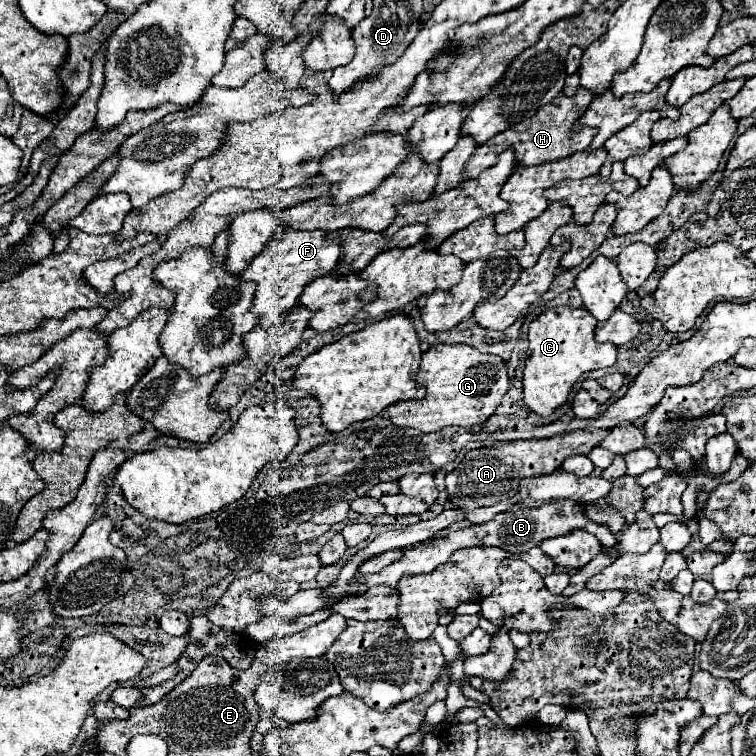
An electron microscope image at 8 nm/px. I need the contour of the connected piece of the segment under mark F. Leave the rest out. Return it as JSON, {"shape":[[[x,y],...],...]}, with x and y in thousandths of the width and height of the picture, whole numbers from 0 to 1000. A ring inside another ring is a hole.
{"shape":[[[380,302],[372,312],[372,323],[351,323],[351,328],[332,344],[332,349],[316,362],[321,370],[340,373],[335,413],[345,418],[345,431],[372,429],[377,415],[393,402],[403,376],[425,362],[443,357],[451,339],[451,317],[435,315],[427,304],[388,304]]]}

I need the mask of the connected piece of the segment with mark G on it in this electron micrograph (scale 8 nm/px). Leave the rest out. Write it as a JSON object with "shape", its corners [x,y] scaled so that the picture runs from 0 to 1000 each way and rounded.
{"shape":[[[573,455],[560,466],[552,505],[565,513],[560,529],[530,529],[512,540],[520,561],[552,566],[562,574],[581,571],[589,563],[634,563],[660,537],[671,519],[671,484],[660,471],[639,468],[618,455]]]}

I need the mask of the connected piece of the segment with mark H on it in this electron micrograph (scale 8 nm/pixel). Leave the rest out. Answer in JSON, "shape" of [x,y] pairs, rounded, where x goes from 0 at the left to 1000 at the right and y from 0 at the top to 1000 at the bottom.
{"shape":[[[763,114],[761,124],[758,127],[747,127],[745,122],[739,122],[731,135],[716,140],[710,146],[710,151],[705,151],[702,156],[694,156],[692,161],[681,164],[681,167],[673,167],[671,172],[665,172],[663,177],[652,180],[647,188],[636,190],[626,209],[620,212],[620,220],[615,225],[615,235],[631,235],[636,230],[636,225],[647,222],[655,217],[655,212],[649,212],[655,204],[671,198],[673,193],[681,196],[681,206],[684,206],[684,214],[687,217],[694,217],[694,220],[708,220],[708,217],[716,217],[716,214],[726,214],[726,212],[739,212],[739,209],[747,209],[747,206],[755,206],[758,201],[769,201],[774,196],[779,196],[782,185],[787,183],[790,177],[790,169],[782,169],[782,167],[769,167],[763,175],[758,172],[761,161],[769,156],[769,151],[776,146],[779,135],[787,130],[787,124],[782,119],[774,119],[771,114]]]}

